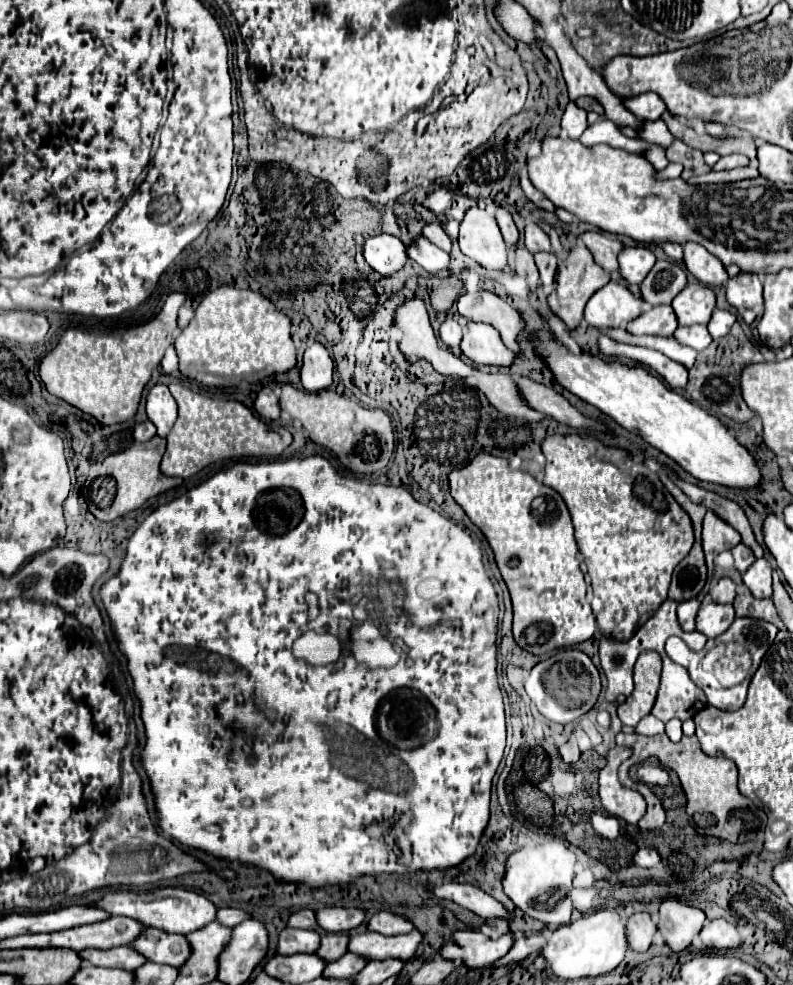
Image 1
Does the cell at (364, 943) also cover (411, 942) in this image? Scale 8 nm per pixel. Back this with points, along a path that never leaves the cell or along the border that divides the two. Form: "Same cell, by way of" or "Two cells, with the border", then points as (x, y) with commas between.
Same cell, by way of (388, 948)

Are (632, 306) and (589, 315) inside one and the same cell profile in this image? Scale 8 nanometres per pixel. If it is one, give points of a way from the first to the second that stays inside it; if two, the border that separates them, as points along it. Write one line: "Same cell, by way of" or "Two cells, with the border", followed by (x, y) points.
Same cell, by way of (612, 322)

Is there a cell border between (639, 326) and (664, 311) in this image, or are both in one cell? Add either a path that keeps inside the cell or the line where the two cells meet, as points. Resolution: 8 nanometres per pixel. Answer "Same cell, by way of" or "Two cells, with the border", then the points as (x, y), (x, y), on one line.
Same cell, by way of (653, 325)

